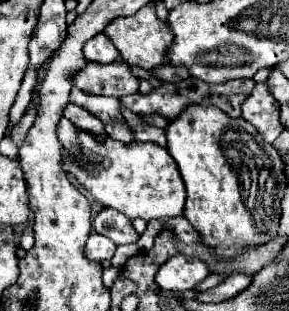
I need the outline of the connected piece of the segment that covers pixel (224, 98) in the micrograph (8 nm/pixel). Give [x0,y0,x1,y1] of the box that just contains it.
[120,77,254,121]

